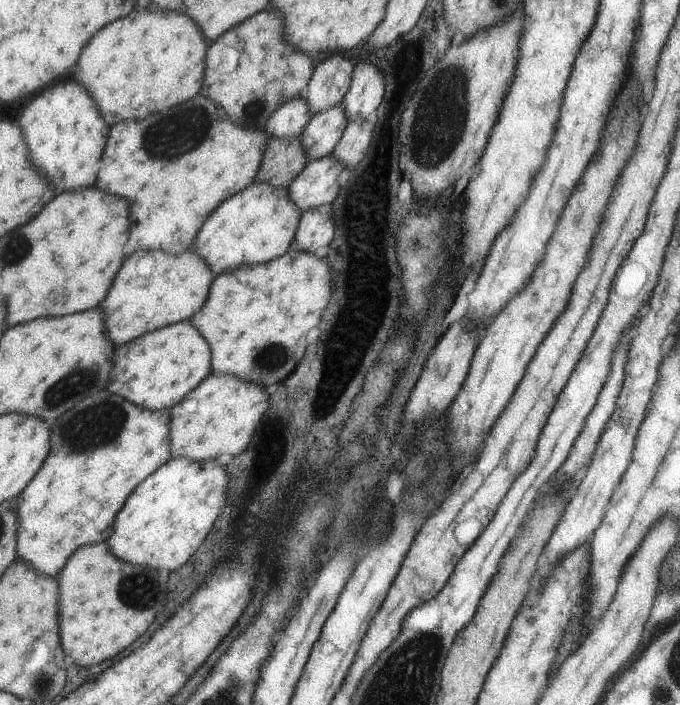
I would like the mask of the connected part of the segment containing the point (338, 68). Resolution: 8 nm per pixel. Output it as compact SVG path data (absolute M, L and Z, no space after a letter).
M341 52L333 53L314 67L302 92L312 114L342 102L353 67Z

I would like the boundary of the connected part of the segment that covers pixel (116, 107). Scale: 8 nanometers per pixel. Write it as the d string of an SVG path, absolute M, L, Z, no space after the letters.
M131 10L127 16L105 24L93 34L93 38L83 46L79 54L73 78L88 92L99 108L103 120L111 126L115 122L129 120L135 116L143 118L153 110L159 112L195 96L201 88L205 52L207 52L207 42L203 40L199 28L191 20L187 20L187 16L179 12Z

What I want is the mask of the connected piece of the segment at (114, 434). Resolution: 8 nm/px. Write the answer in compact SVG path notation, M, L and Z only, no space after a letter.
M101 390L49 423L49 452L39 470L15 497L18 525L17 558L33 566L39 574L55 576L76 548L106 540L112 533L115 514L141 480L170 459L168 447L169 409L135 408L131 402Z

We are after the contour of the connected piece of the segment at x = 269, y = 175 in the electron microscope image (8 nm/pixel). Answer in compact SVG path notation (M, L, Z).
M267 137L262 159L251 183L285 187L309 162L297 137Z

